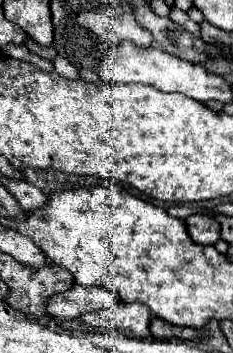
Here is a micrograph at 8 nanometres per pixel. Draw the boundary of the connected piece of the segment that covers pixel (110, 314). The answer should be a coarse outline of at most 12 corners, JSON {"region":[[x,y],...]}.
{"region":[[120,303],[86,313],[94,329],[116,329],[130,337],[148,337],[150,309]]}

